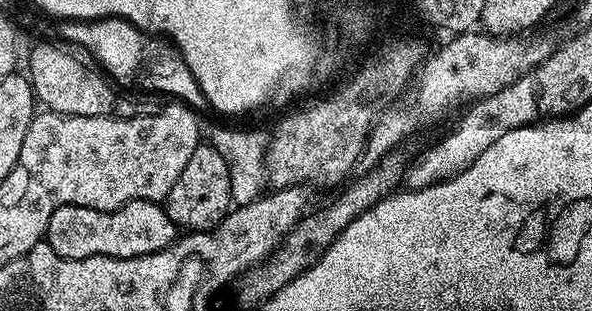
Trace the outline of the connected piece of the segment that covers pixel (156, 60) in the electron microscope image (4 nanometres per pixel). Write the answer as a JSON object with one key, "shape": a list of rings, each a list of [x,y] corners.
{"shape":[[[105,17],[102,21],[61,21],[58,26],[57,33],[61,36],[58,38],[66,45],[85,50],[118,86],[138,85],[141,88],[138,90],[169,96],[194,111],[210,108],[195,75],[191,75],[191,67],[187,67],[172,41],[145,33],[118,17]]]}

